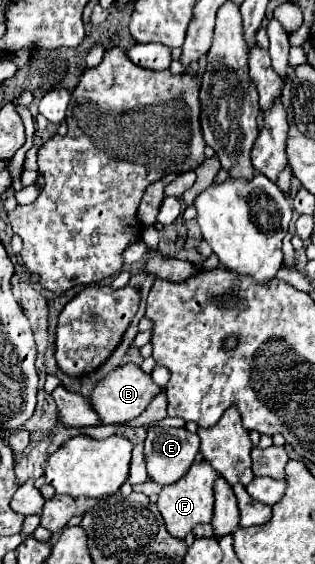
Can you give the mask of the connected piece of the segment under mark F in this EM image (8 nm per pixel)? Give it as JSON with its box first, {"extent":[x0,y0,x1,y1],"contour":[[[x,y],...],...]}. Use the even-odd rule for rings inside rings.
{"extent":[159,460,217,540],"contour":[[[201,460],[201,462],[195,462],[191,466],[191,470],[175,484],[171,486],[165,486],[161,492],[159,492],[159,512],[165,520],[165,526],[169,530],[171,536],[179,538],[179,540],[185,540],[185,536],[197,526],[197,524],[205,524],[205,522],[211,522],[213,518],[213,482],[217,478],[217,472],[211,468],[209,462]]]}

